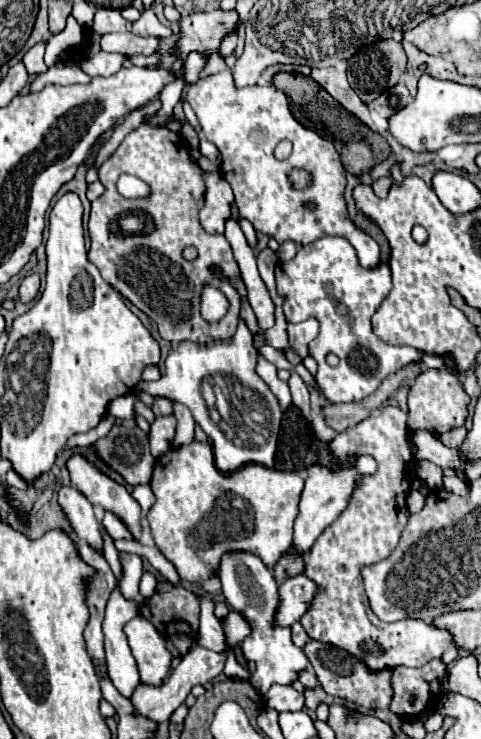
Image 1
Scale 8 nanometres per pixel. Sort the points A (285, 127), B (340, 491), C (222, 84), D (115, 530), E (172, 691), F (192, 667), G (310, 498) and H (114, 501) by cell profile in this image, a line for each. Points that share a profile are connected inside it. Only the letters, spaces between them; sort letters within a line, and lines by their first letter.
A C
B G
D
E F
H

